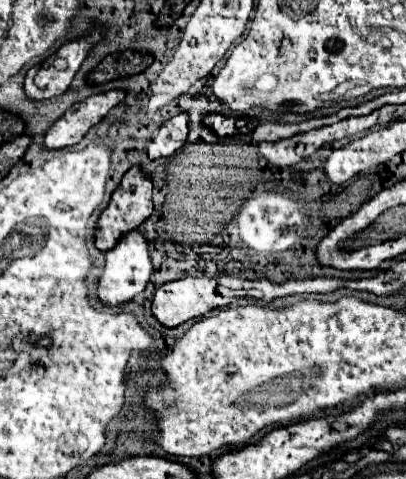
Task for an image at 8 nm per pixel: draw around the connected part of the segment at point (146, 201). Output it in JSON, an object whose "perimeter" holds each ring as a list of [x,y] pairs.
{"perimeter":[[[131,167],[121,185],[115,189],[115,193],[111,195],[111,201],[107,205],[107,209],[103,211],[99,223],[97,223],[97,233],[95,233],[95,243],[101,251],[111,249],[111,245],[115,245],[115,241],[119,241],[119,237],[123,233],[127,233],[127,229],[135,229],[139,227],[151,213],[153,213],[153,201],[151,201],[151,191],[153,191],[153,181],[151,177],[141,169],[141,167]]]}

